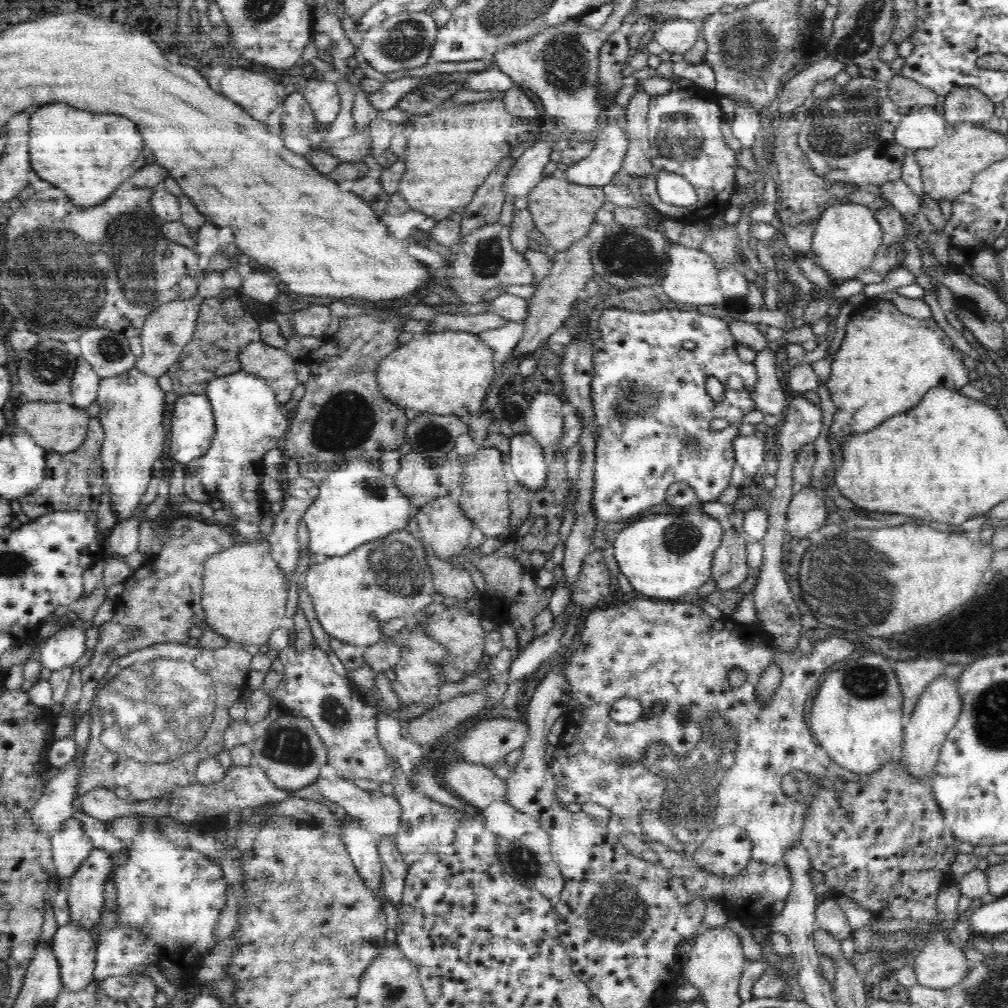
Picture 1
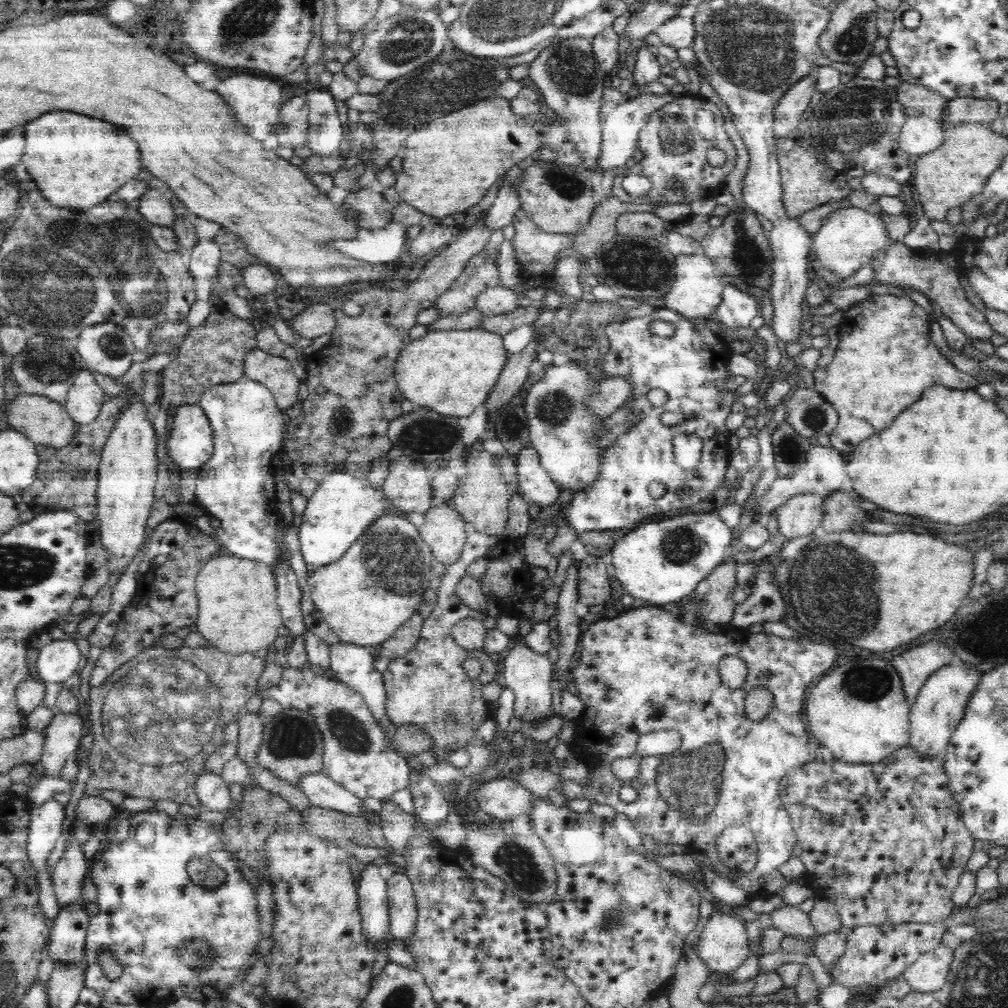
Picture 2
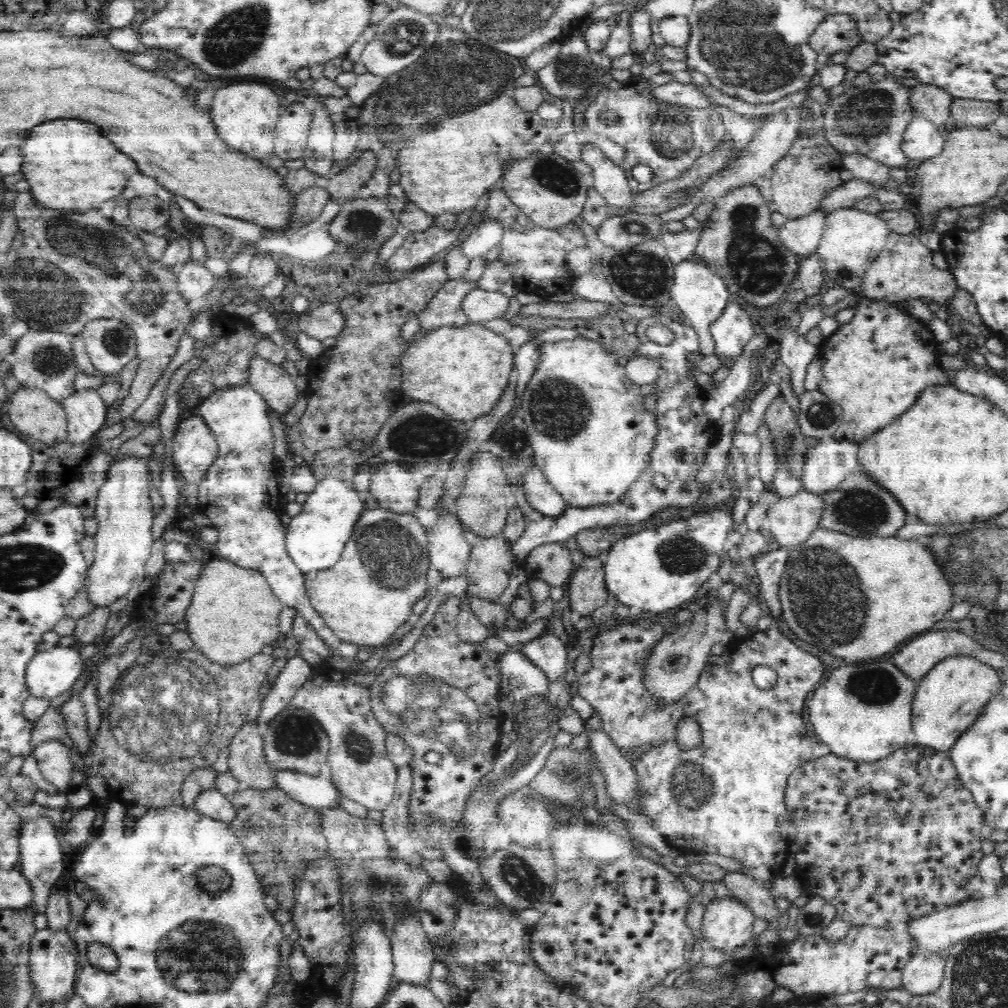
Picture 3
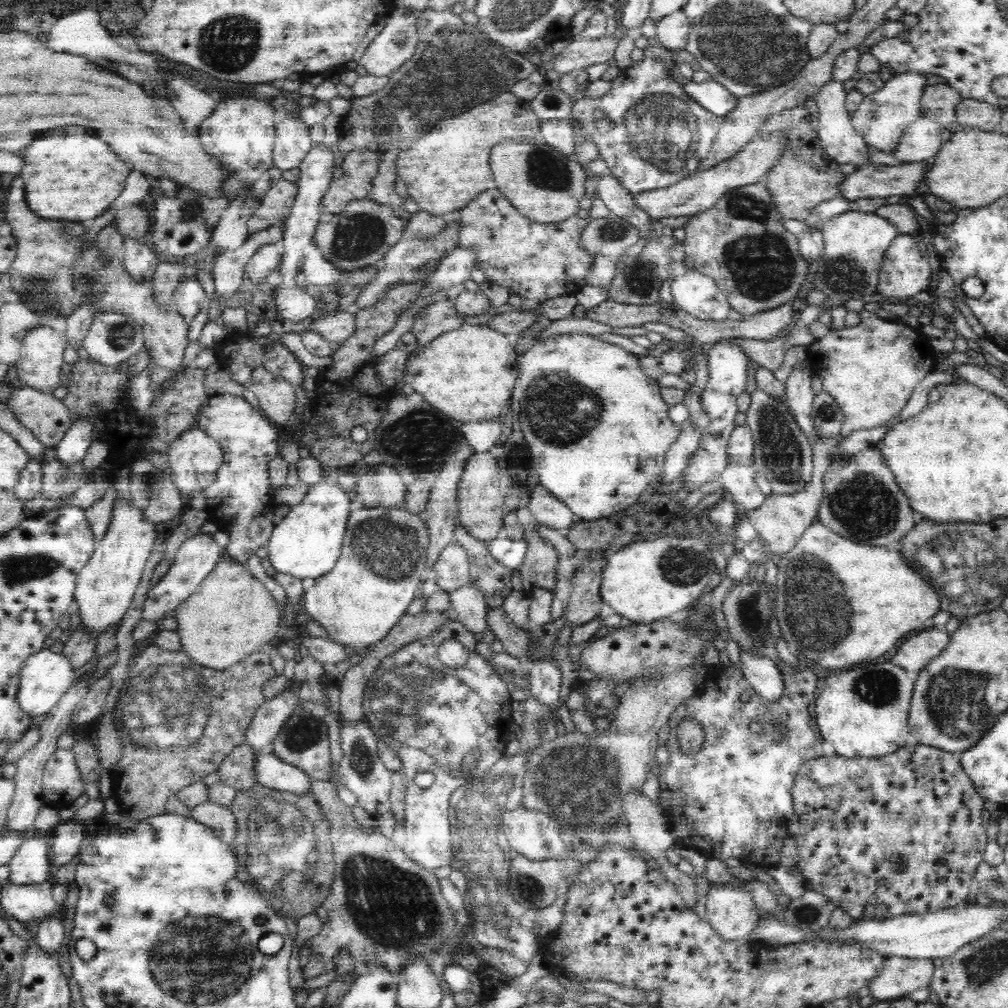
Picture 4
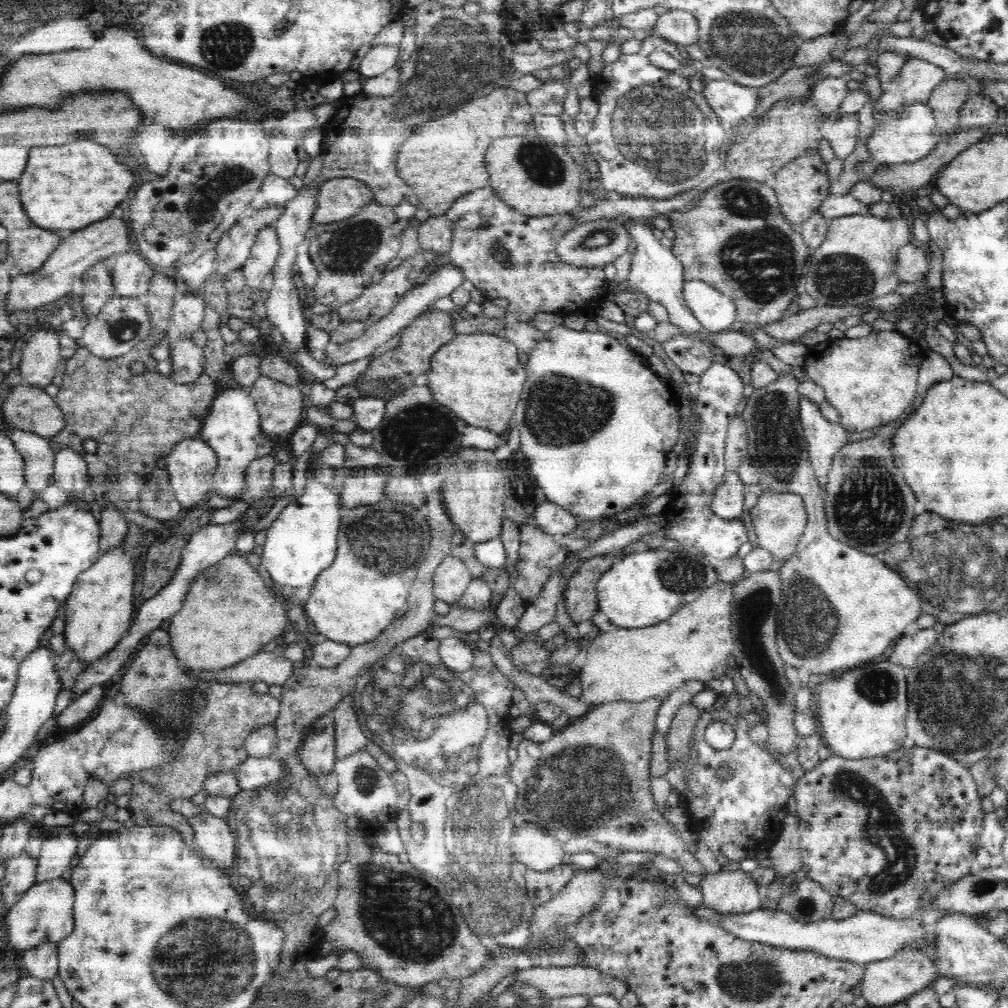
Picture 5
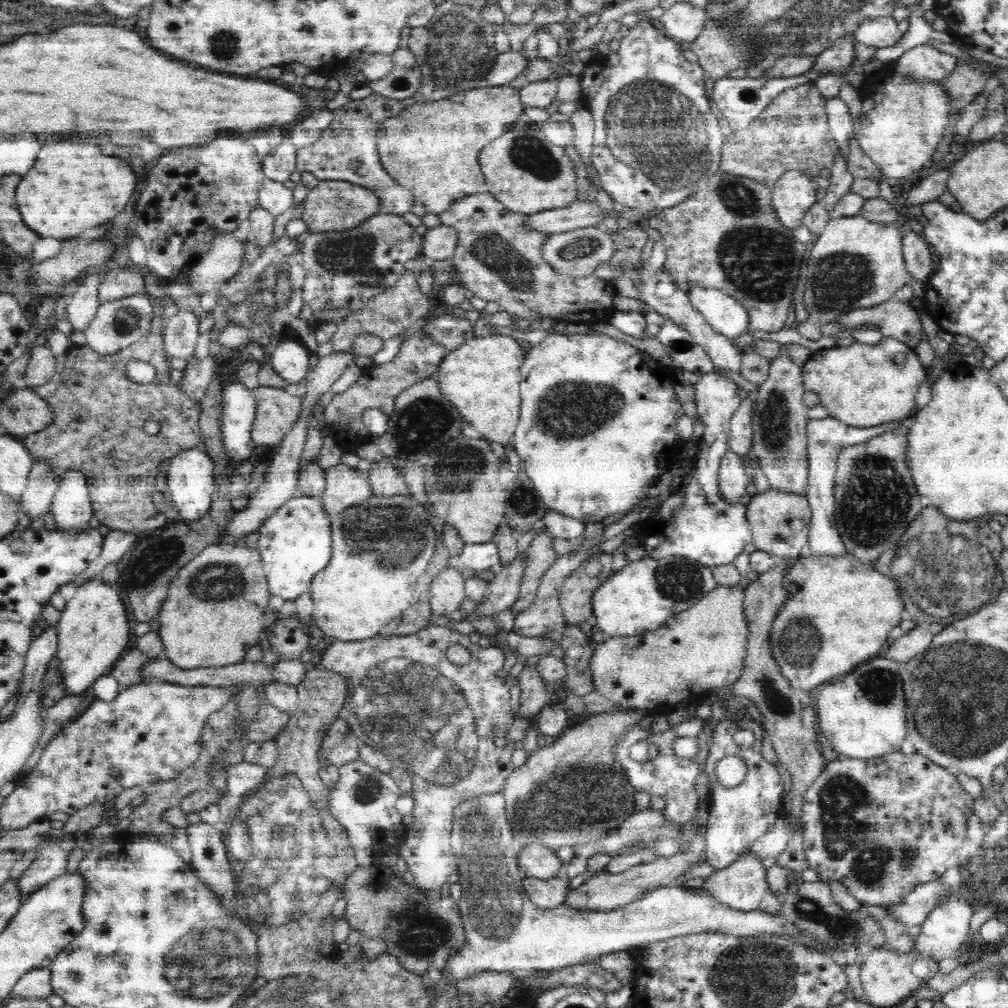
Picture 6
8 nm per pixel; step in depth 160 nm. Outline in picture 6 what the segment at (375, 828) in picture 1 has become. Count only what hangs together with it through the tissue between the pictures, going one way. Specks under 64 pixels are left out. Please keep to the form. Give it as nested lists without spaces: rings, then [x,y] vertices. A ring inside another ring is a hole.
[[[243,760],[228,767],[227,790],[234,796],[243,797],[248,791],[252,791],[262,784],[266,774],[267,767]]]

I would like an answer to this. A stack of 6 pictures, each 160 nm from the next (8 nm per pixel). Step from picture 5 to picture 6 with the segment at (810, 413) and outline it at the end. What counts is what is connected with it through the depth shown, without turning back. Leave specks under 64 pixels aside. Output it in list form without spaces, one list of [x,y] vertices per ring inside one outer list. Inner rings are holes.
[[[826,417],[810,420],[807,424],[807,454],[809,459],[809,480],[806,494],[804,495],[811,509],[811,520],[809,522],[809,539],[806,553],[811,556],[842,556],[847,554],[846,545],[838,533],[835,523],[835,497],[834,484],[836,481],[837,456],[842,449],[861,444],[876,436],[893,432],[894,428],[907,426],[904,422],[911,424],[908,418],[897,418],[884,424],[860,428],[840,422],[837,418]]]

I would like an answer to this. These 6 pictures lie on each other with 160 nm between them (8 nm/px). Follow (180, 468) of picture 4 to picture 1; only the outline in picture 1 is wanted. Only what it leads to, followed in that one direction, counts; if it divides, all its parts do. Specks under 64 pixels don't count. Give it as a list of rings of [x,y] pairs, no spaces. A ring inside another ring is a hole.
[[[184,394],[174,405],[170,454],[176,463],[188,465],[210,449],[215,436],[215,418],[205,394]]]

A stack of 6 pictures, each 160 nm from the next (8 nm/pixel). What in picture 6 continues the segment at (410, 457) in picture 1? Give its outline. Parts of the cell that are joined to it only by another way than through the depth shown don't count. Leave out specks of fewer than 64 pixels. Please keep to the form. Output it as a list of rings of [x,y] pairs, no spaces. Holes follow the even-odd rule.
[[[337,465],[326,469],[326,484],[322,496],[324,513],[333,517],[345,508],[364,502],[372,496],[368,474],[356,467]]]

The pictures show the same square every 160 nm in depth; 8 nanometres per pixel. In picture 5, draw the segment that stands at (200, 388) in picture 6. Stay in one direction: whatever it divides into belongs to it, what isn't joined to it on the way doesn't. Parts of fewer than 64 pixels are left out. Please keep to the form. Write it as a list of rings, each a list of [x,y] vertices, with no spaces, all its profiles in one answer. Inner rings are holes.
[[[173,335],[165,341],[169,346],[172,371],[167,375],[176,384],[190,384],[196,382],[204,373],[206,359],[202,349],[192,344],[190,336]]]

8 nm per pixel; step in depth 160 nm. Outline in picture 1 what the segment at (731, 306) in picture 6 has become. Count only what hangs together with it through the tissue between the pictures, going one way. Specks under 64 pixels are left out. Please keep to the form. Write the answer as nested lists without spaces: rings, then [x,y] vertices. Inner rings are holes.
[[[670,244],[668,252],[669,264],[666,266],[661,287],[673,303],[702,306],[722,302],[724,298],[717,279],[716,263],[708,253],[696,248],[685,248],[680,244]]]

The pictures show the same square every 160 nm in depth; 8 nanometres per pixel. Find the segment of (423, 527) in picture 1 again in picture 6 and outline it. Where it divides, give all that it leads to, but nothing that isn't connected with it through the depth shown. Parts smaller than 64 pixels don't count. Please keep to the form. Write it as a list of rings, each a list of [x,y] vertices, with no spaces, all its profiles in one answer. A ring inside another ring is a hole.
[[[447,566],[432,582],[429,605],[434,616],[447,616],[458,610],[466,598],[467,574]]]

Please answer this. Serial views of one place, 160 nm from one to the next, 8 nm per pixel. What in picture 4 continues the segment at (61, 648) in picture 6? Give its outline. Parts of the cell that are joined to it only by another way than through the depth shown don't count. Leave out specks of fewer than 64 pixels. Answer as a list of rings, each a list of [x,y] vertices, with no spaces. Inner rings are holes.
[[[117,498],[110,528],[102,540],[95,542],[94,554],[76,580],[75,601],[78,604],[79,627],[85,628],[87,632],[102,634],[110,626],[120,624],[136,594],[146,560],[153,552],[154,540],[154,524],[144,519],[142,511],[134,507],[132,500]]]

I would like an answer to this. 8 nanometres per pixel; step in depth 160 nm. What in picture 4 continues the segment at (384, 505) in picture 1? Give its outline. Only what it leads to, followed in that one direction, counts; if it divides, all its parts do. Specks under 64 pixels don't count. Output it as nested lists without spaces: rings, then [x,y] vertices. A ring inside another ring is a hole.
[[[331,479],[309,486],[304,500],[291,508],[270,535],[267,558],[276,572],[301,579],[304,593],[314,586],[316,579],[331,572],[341,555],[343,536],[354,506],[348,492]]]

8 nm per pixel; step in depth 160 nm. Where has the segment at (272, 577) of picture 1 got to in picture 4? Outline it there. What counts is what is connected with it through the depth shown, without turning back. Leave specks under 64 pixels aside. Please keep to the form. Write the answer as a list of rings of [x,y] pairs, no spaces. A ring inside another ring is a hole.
[[[219,561],[214,566],[214,571],[208,574],[208,577],[198,586],[198,589],[194,594],[191,594],[180,606],[178,606],[176,612],[173,613],[176,617],[178,626],[175,630],[180,635],[181,651],[185,652],[191,659],[192,662],[197,662],[200,666],[207,666],[208,668],[214,668],[214,670],[224,670],[225,668],[231,667],[233,664],[244,661],[247,656],[250,656],[253,652],[265,649],[264,644],[273,643],[274,639],[278,634],[278,630],[283,622],[283,611],[278,605],[278,602],[270,595],[264,584],[254,578],[249,572],[249,568],[245,563],[239,563],[236,561]]]

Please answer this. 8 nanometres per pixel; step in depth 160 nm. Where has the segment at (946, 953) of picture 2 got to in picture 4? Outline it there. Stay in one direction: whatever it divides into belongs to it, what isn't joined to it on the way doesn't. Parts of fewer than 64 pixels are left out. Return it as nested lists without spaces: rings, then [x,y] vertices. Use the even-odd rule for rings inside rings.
[[[890,956],[884,962],[884,968],[881,968],[882,974],[872,980],[865,993],[872,995],[875,1002],[891,1002],[895,999],[901,999],[913,991],[928,988],[935,970],[936,967],[932,959],[910,959]]]

